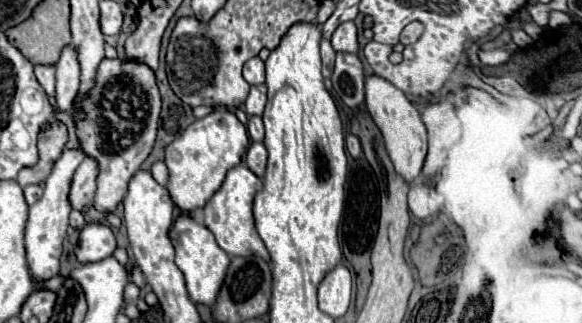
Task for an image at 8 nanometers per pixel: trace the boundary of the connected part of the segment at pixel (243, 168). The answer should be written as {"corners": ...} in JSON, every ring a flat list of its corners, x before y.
{"corners":[[238,164,226,174,224,184,202,208,202,214,204,214,204,224,216,236,218,246,226,250,230,256,260,256,262,260,270,262,268,250,254,228,254,216,252,216,252,202,258,188,262,188,262,180,252,170,248,170,246,164]]}

